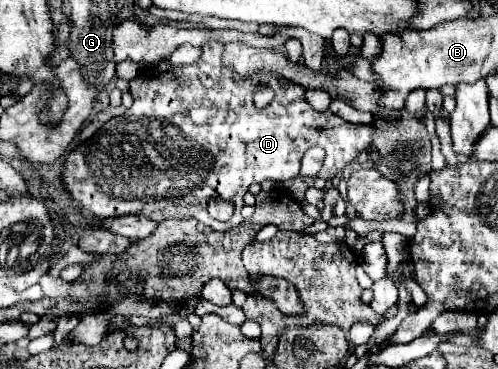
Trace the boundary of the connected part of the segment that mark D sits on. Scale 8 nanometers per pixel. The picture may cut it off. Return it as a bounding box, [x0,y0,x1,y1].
[62,41,374,231]

